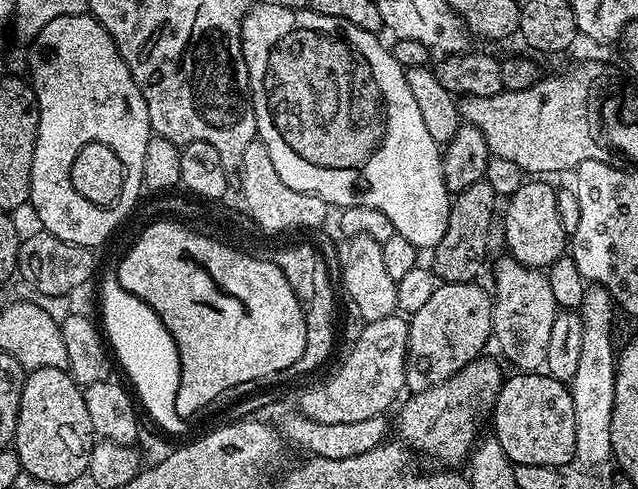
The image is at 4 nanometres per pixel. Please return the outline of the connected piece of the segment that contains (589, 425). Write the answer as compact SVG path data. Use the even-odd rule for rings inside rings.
M585 286L578 314L582 321L582 350L578 370L570 380L574 401L574 445L581 464L604 463L613 458L610 421L614 415L614 385L618 353L612 349L612 311L614 304L604 287Z

